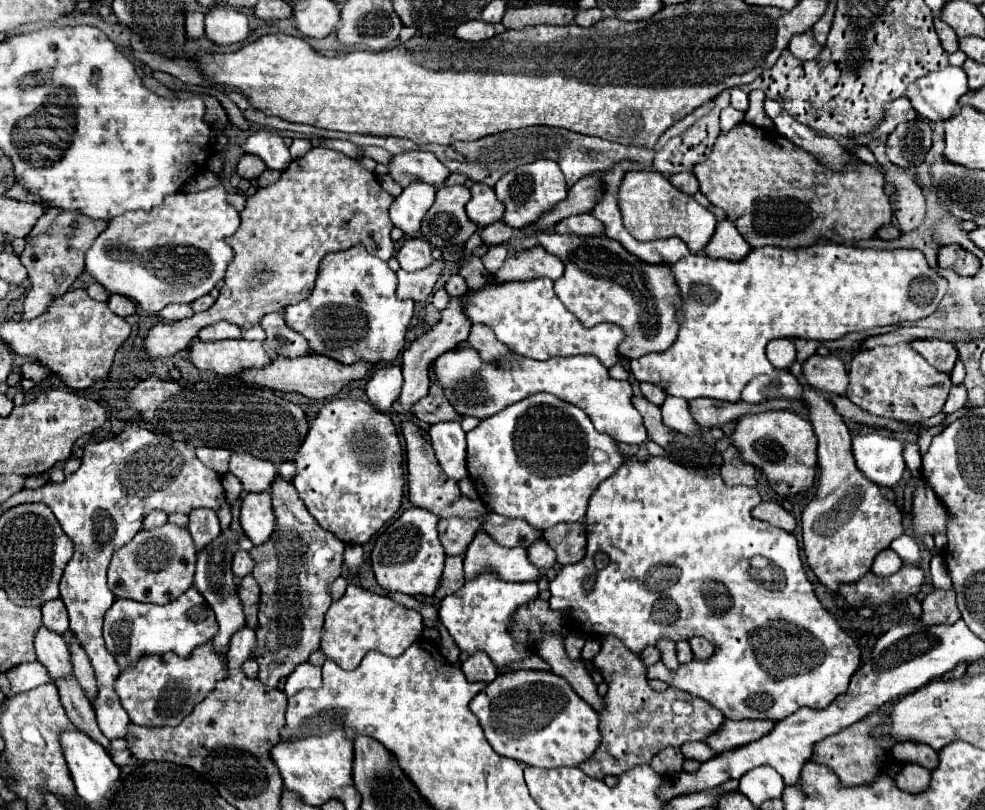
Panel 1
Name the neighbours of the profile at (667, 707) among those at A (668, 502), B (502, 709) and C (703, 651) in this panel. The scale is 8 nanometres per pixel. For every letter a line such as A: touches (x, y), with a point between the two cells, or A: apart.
A: touches (705, 700)
B: touches (598, 744)
C: apart

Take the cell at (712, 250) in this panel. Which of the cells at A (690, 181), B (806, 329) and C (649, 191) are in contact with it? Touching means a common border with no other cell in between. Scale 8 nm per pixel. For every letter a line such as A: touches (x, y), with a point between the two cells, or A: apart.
A: apart
B: touches (724, 258)
C: touches (710, 236)

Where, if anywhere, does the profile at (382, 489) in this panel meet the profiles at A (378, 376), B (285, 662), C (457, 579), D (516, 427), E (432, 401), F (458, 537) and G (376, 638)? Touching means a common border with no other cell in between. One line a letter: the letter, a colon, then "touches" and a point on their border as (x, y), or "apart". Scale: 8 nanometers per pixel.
A: touches (377, 408)
B: touches (315, 517)
C: apart
D: apart
E: apart
F: apart
G: apart

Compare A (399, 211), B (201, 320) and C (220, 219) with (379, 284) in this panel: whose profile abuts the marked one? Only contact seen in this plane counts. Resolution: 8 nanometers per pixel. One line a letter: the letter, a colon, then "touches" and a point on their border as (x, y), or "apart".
A: apart
B: touches (322, 260)
C: apart

